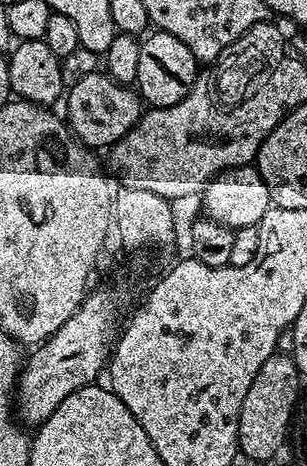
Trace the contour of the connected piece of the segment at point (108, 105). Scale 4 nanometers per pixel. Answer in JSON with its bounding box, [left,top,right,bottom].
[64,72,144,148]

